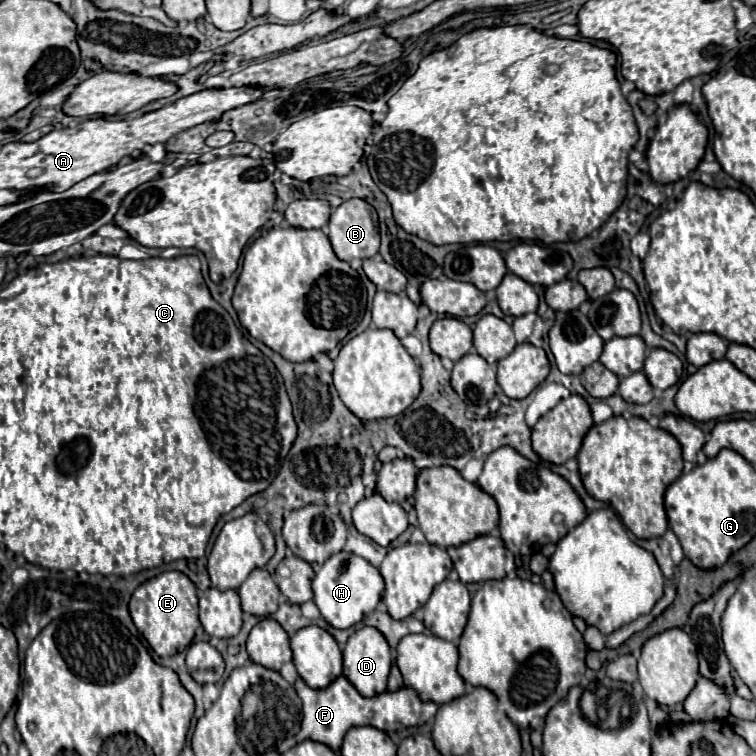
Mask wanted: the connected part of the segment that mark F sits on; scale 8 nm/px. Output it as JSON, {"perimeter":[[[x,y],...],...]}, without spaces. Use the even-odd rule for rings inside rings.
{"perimeter":[[[340,675],[334,683],[330,683],[326,689],[310,689],[304,685],[302,679],[296,681],[296,691],[302,699],[302,727],[300,731],[292,737],[286,739],[284,743],[280,743],[278,751],[284,753],[288,751],[292,745],[304,741],[304,739],[312,739],[316,743],[324,743],[326,747],[330,747],[332,751],[340,749],[340,743],[346,735],[346,731],[350,727],[376,727],[380,731],[392,733],[392,731],[400,731],[406,727],[414,727],[414,725],[424,725],[430,717],[436,715],[436,705],[434,703],[424,703],[418,699],[416,691],[402,687],[396,693],[380,693],[376,697],[362,697],[356,687],[344,677]]]}

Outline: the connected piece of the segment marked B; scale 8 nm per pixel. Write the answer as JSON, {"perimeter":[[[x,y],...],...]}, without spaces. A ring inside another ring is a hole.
{"perimeter":[[[364,199],[344,201],[328,223],[328,239],[338,259],[370,259],[380,249],[380,233],[376,227],[376,211]]]}

